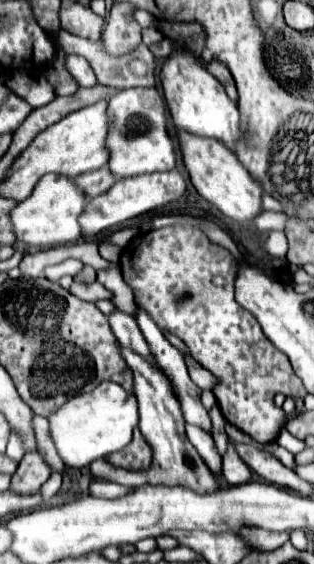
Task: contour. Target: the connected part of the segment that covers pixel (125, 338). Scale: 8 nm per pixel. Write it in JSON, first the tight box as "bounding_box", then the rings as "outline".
{"bounding_box":[107,308,155,362],"outline":[[[115,308],[107,318],[109,318],[109,326],[111,326],[115,338],[119,340],[119,344],[125,344],[127,348],[133,348],[135,352],[139,352],[145,358],[149,358],[151,362],[155,362],[149,352],[149,346],[147,346],[145,338],[141,336],[141,330],[137,328],[137,322],[131,314]]]}

